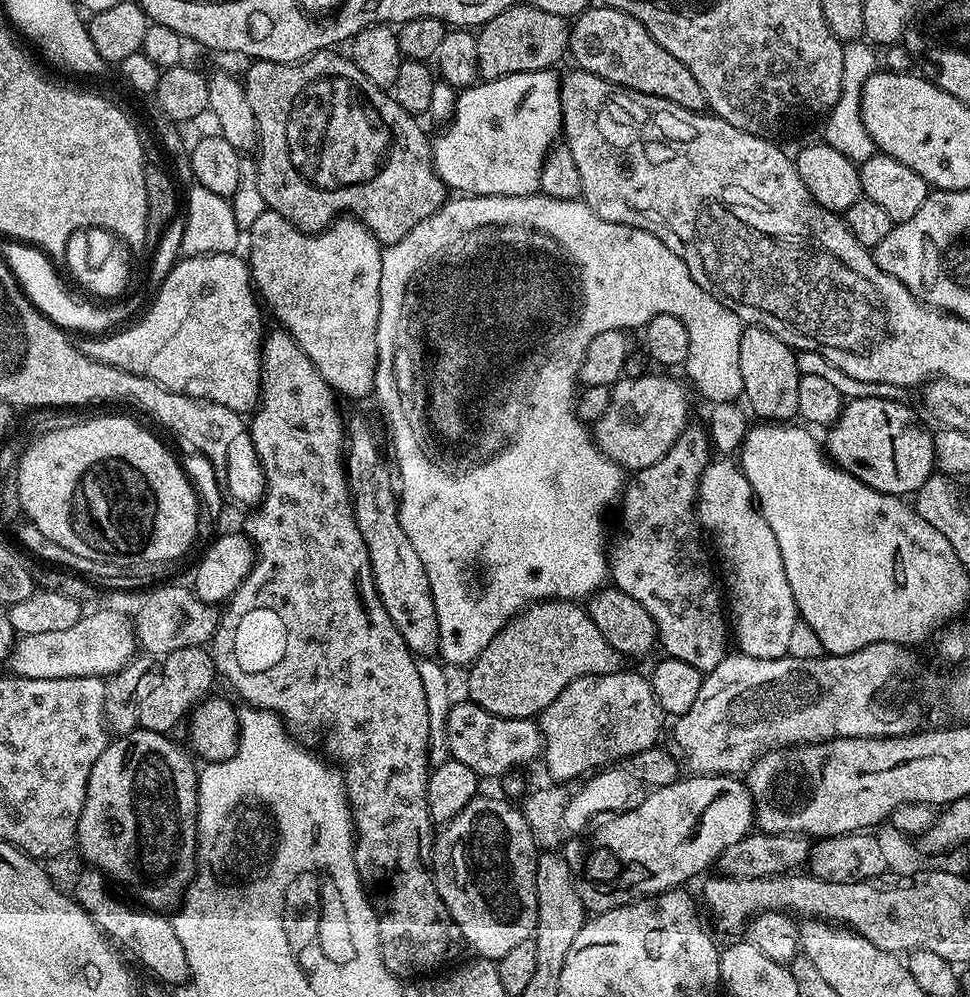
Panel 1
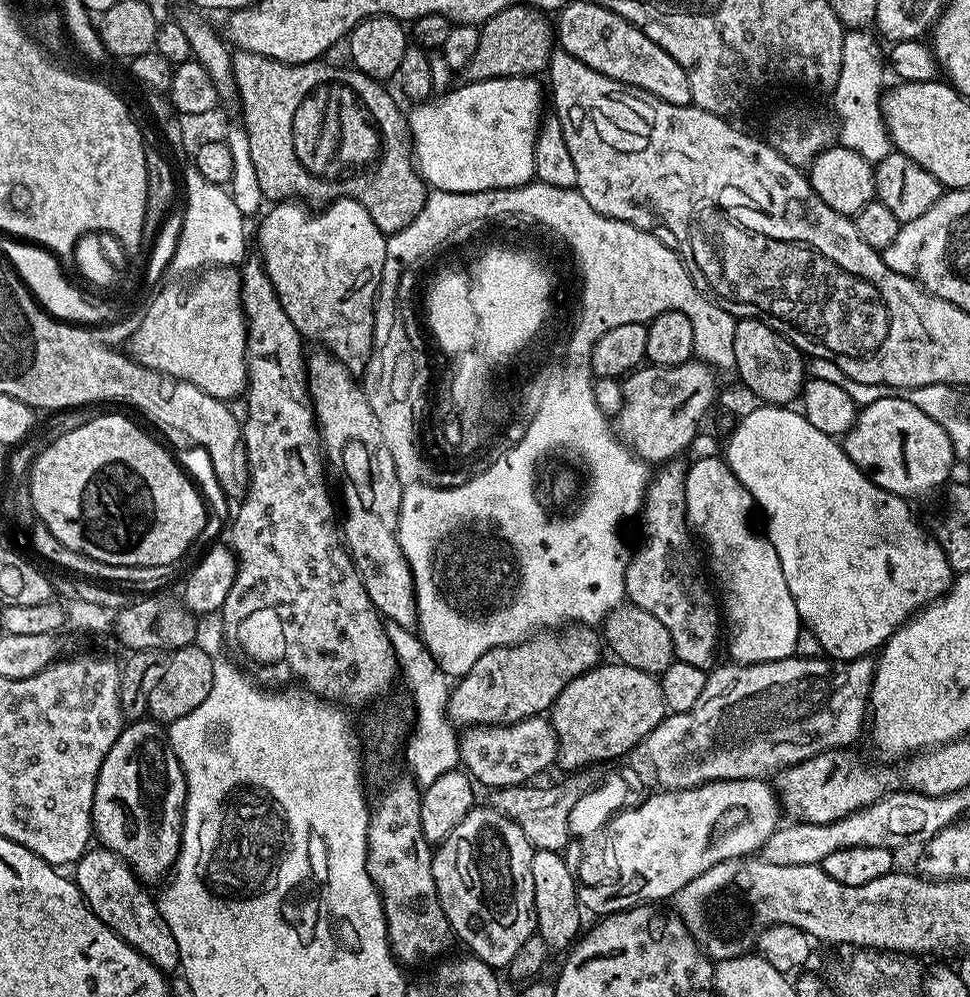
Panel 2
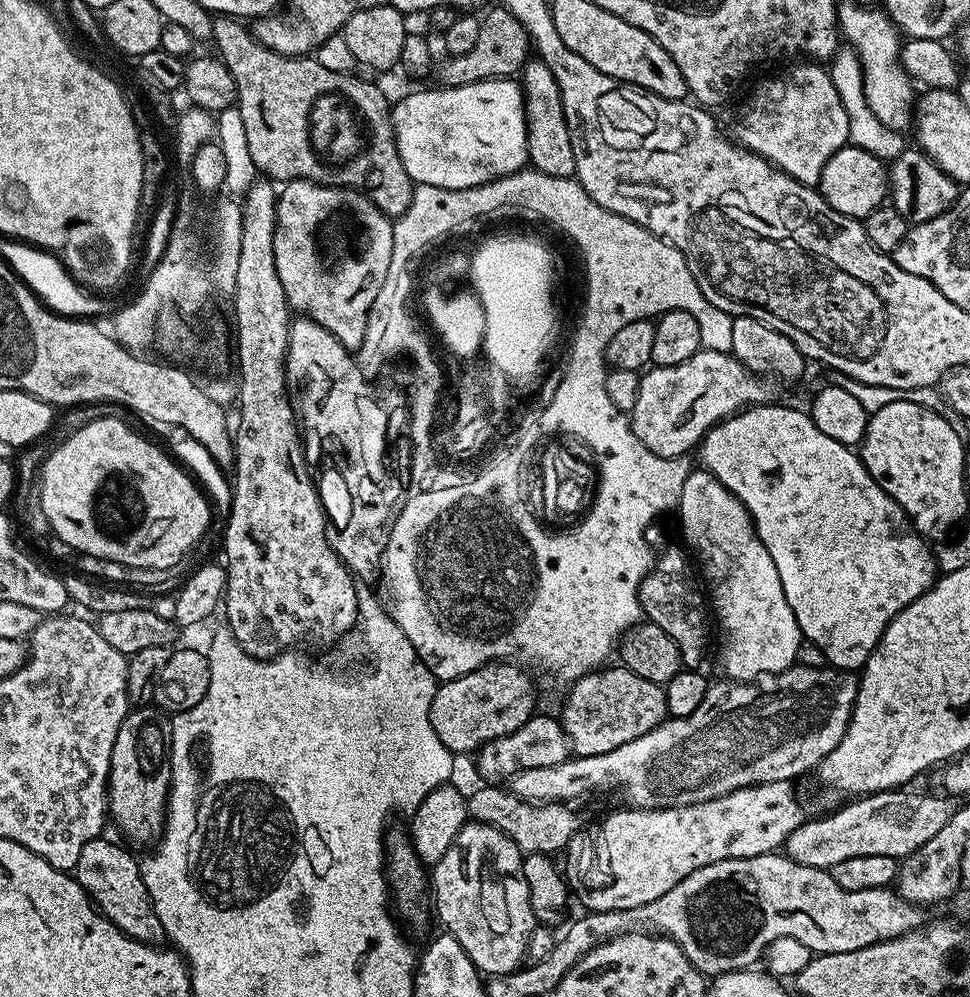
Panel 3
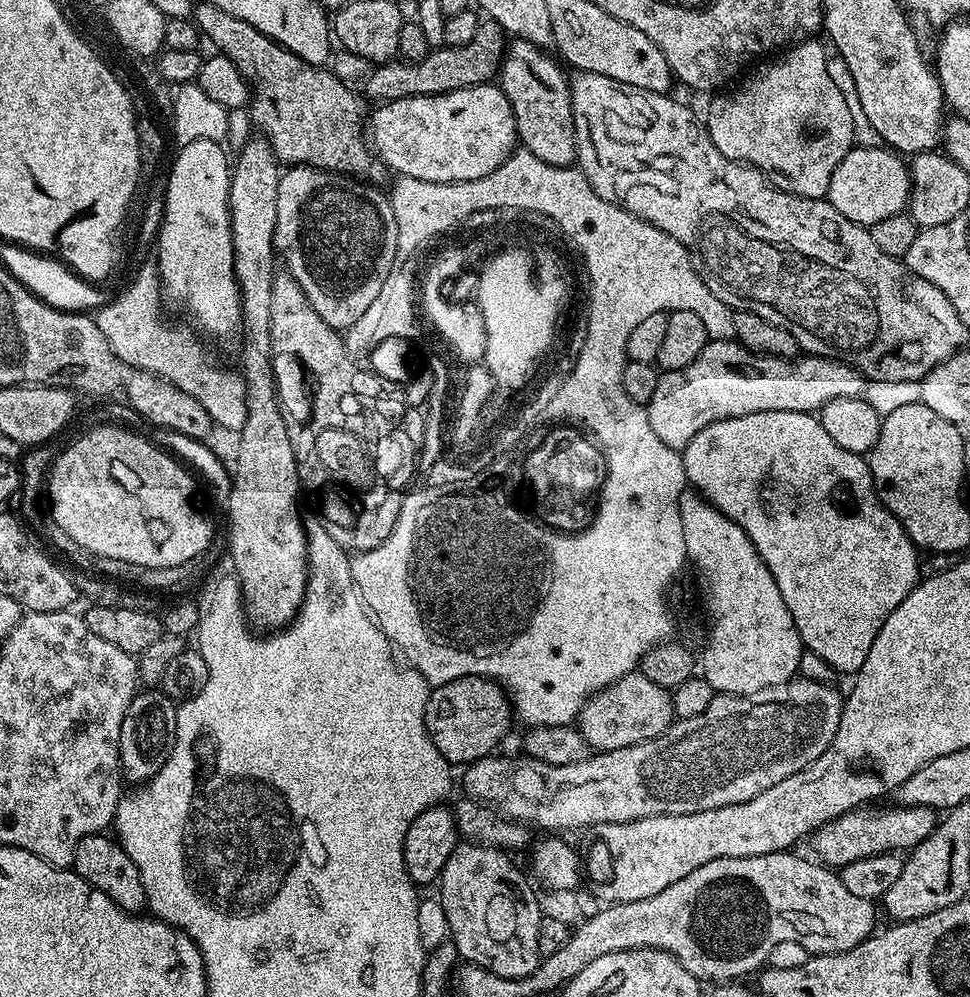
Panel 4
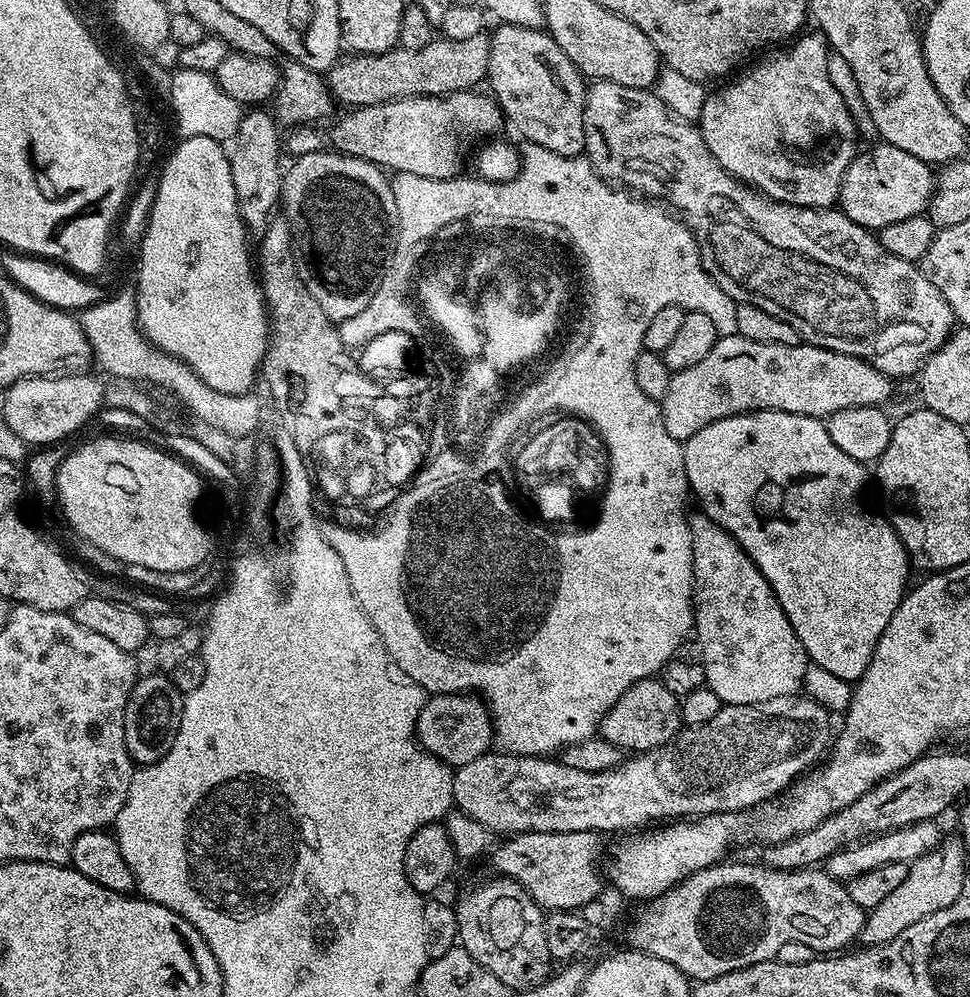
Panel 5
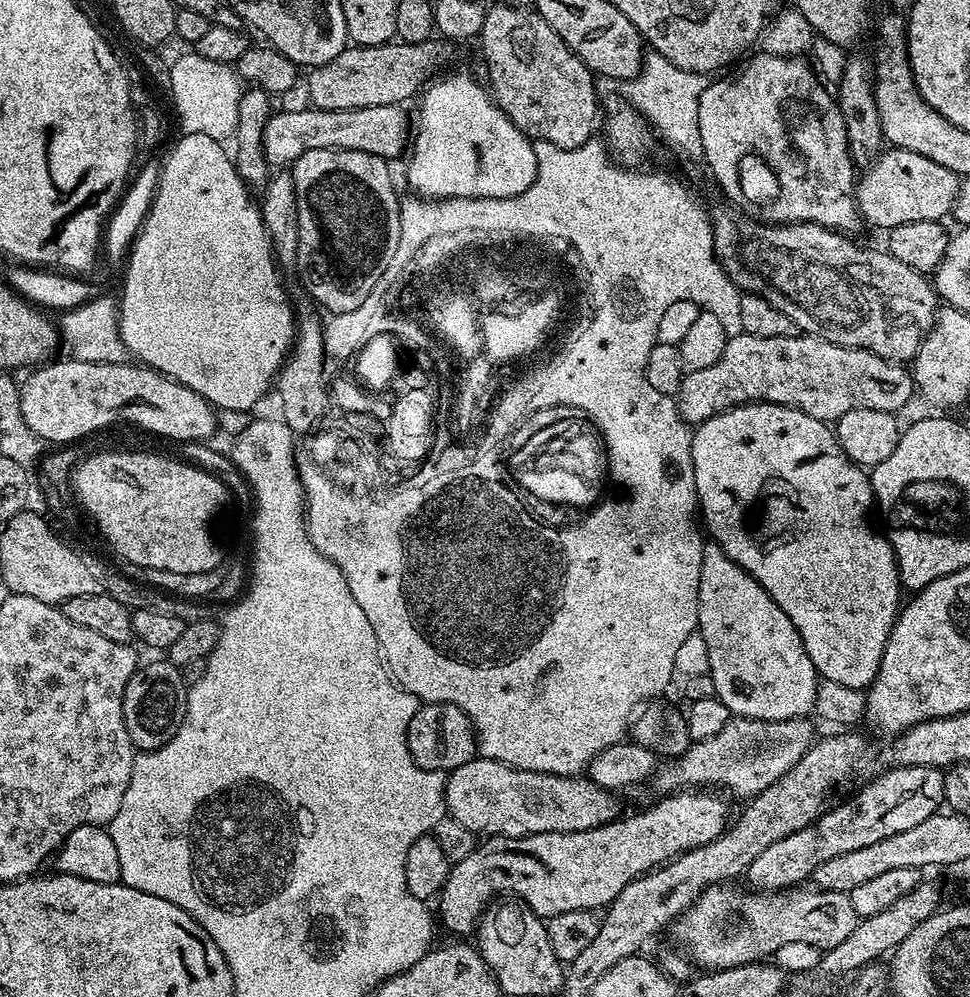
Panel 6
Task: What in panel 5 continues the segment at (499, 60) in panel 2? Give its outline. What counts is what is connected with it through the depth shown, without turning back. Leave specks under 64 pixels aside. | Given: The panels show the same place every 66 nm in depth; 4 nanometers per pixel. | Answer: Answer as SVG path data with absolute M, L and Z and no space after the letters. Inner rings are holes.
M487 31L474 34L463 42L454 42L443 38L433 38L429 44L422 46L422 50L406 50L402 47L394 47L389 52L382 54L355 54L335 61L336 64L329 72L326 72L326 83L332 94L333 101L340 100L344 106L365 108L391 100L401 100L407 96L450 96L453 92L462 92L475 89L485 83L488 67L490 66L490 36Z

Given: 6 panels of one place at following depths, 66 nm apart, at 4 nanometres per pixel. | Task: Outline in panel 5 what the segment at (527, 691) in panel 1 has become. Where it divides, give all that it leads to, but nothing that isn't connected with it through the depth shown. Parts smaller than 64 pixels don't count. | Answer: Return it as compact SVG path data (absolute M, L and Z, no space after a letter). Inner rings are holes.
M438 692L429 695L416 719L416 738L419 747L455 770L474 762L490 751L494 744L492 714L487 704L476 694Z

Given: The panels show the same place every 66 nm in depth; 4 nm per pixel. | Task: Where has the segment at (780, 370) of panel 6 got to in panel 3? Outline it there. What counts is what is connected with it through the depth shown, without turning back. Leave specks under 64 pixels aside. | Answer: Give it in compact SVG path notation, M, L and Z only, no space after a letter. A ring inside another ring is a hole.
M701 348L678 366L652 366L641 375L630 423L636 437L654 454L684 458L715 424L743 409L769 403L773 396L768 384L731 352Z

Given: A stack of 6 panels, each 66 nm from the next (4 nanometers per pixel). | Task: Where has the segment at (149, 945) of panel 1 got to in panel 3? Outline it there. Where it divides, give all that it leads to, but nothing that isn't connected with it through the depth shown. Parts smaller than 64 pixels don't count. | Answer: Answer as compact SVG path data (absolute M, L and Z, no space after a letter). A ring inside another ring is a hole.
M97 838L82 846L82 854L74 869L76 881L84 887L84 891L100 912L131 940L141 940L143 944L153 946L159 945L165 939L164 927L152 913L146 882L142 882L140 860L132 857L123 848L123 843L115 844L112 840L104 839Z

